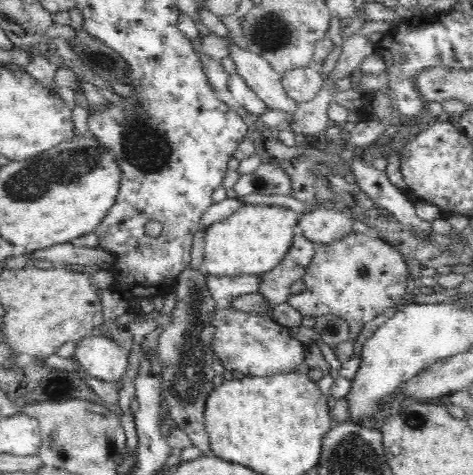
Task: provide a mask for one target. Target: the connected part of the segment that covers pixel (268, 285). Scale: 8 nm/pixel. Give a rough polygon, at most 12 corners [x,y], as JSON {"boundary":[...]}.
{"boundary":[[297,234],[288,256],[260,276],[258,292],[270,305],[292,297],[293,282],[304,279],[315,246]]}

